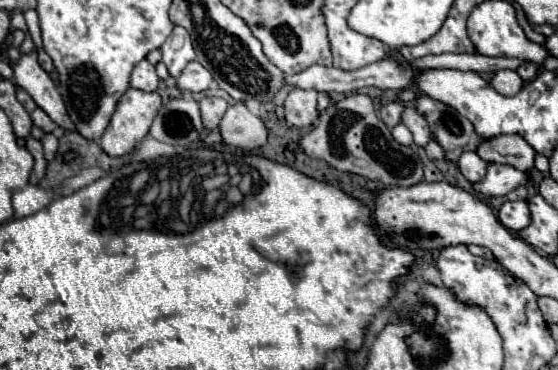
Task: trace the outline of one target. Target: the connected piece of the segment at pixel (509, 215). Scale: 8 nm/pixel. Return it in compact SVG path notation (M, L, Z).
M525 200L505 202L505 204L499 208L499 222L501 222L507 230L511 230L511 232L517 232L517 230L525 228L525 226L531 222L527 202L525 202Z

